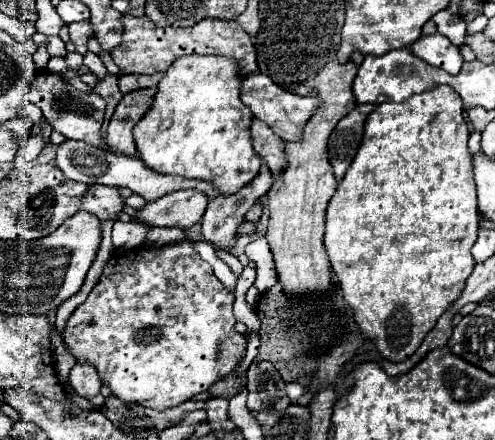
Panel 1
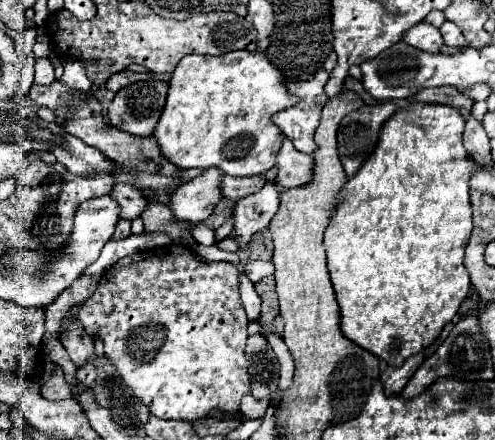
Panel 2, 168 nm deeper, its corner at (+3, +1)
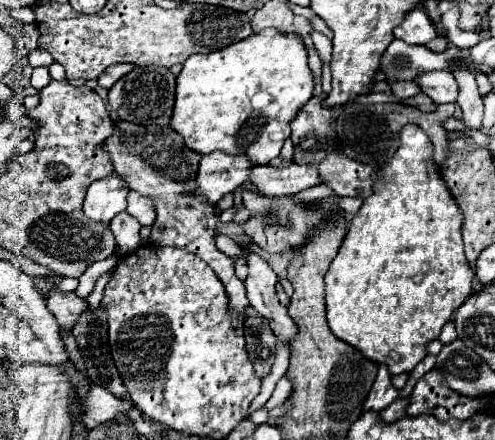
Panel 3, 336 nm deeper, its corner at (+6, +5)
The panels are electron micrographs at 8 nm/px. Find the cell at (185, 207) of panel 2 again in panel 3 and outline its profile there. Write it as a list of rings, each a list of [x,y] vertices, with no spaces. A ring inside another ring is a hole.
[[[212,152],[202,156],[198,174],[198,194],[216,204],[224,194],[234,192],[242,182],[250,178],[254,162],[246,154]]]

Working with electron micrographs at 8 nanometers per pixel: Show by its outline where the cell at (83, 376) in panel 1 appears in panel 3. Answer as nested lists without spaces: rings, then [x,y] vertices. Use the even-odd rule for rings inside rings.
[[[52,288],[48,292],[46,304],[50,308],[50,312],[56,316],[58,326],[64,330],[72,330],[76,320],[80,318],[80,314],[88,308],[88,302],[80,296],[76,296],[74,292],[60,292],[56,288]]]

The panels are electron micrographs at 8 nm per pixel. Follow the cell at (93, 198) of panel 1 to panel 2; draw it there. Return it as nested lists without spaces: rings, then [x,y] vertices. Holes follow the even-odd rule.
[[[115,182],[109,196],[117,202],[119,216],[125,220],[137,218],[147,204],[147,200],[141,198],[141,194],[137,194],[137,190],[133,190],[133,186],[129,186],[127,182]]]

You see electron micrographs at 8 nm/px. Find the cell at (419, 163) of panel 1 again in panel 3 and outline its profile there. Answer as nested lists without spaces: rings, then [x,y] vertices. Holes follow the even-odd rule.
[[[418,126],[402,128],[398,152],[378,170],[374,194],[364,200],[364,206],[354,216],[324,280],[326,318],[332,334],[354,346],[368,360],[386,364],[390,374],[412,372],[428,354],[426,344],[438,338],[442,326],[472,294],[474,270],[464,256],[462,214],[458,214],[458,206],[454,206],[432,160],[432,142]]]

